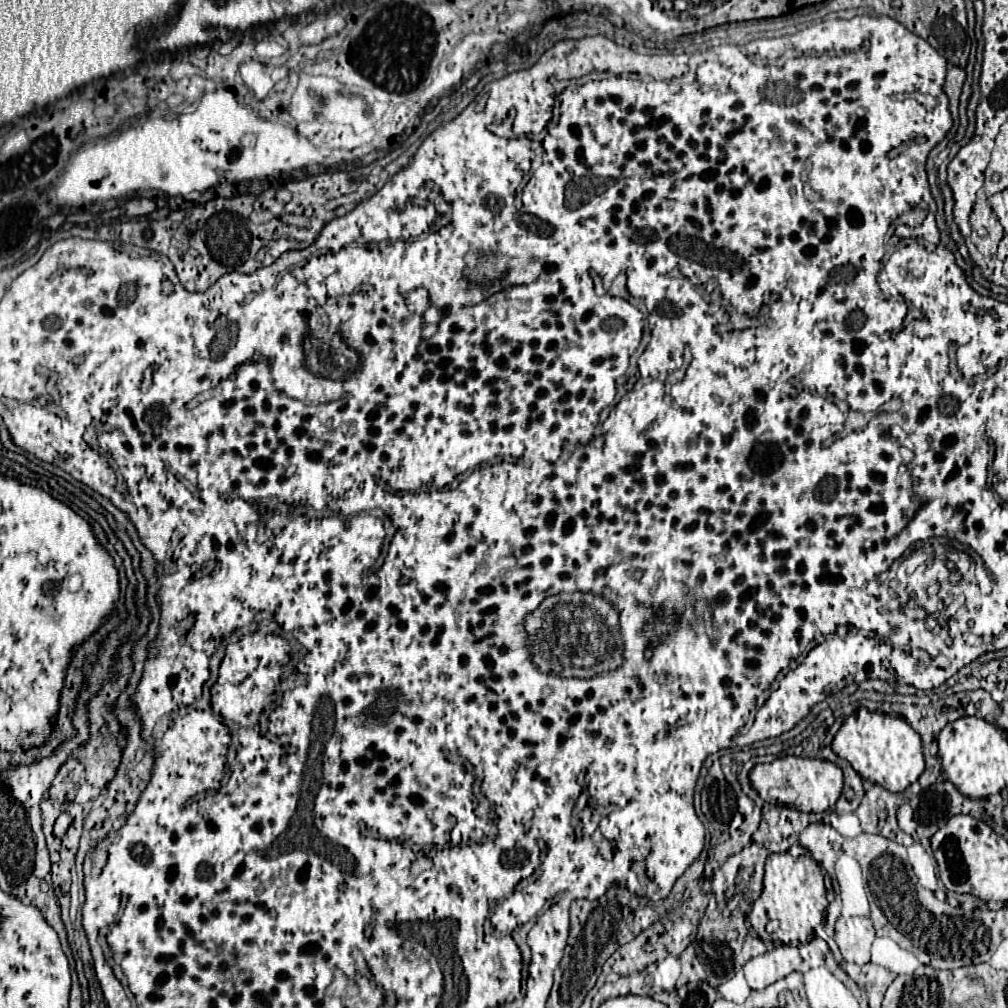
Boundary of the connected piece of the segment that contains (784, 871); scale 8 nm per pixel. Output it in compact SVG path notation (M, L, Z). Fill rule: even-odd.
M789 852L771 854L765 864L765 888L761 898L755 900L753 910L749 912L749 922L752 931L763 941L777 938L783 944L801 944L809 940L809 936L821 922L825 922L827 906L829 902L827 890L823 886L823 876L819 872L819 864L811 858L811 854L801 856L791 856ZM771 918L777 918L781 922L775 934L768 934L765 930Z

